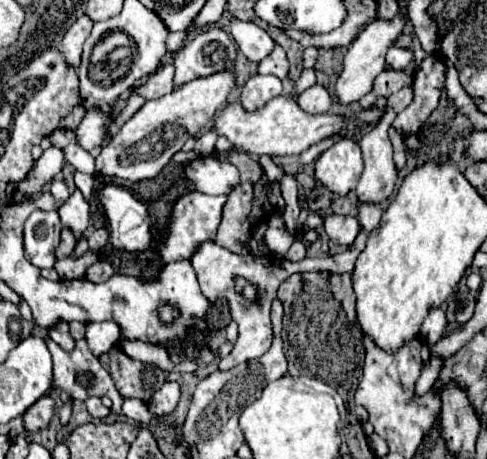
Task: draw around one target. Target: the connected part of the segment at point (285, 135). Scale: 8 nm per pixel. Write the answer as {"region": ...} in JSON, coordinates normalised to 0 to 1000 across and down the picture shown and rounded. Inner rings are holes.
{"region":[[[569,209],[552,218],[536,240],[503,240],[495,222],[466,222],[441,253],[437,288],[446,296],[470,301],[483,327],[507,331],[507,336],[528,336],[528,340],[585,340],[585,336],[618,336],[626,331],[639,314],[676,301],[708,279],[708,266],[696,253],[676,253],[676,248],[651,248],[639,253],[622,244],[606,218],[593,218],[585,209]]]}

